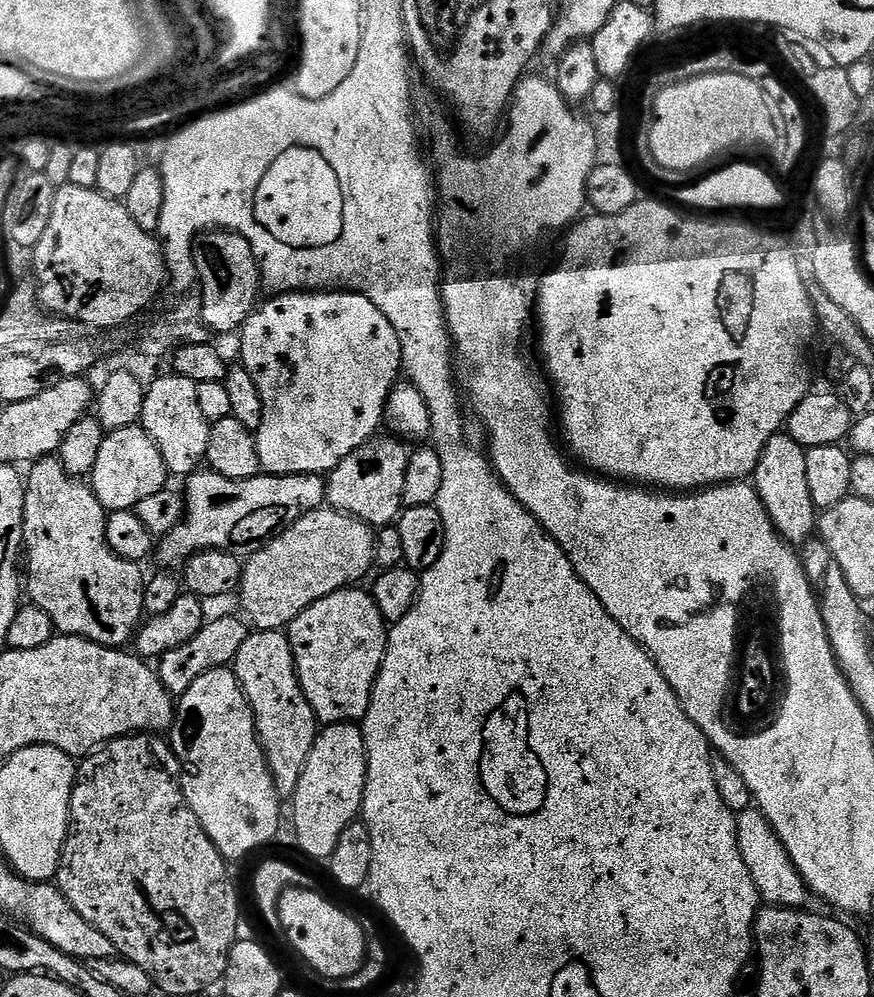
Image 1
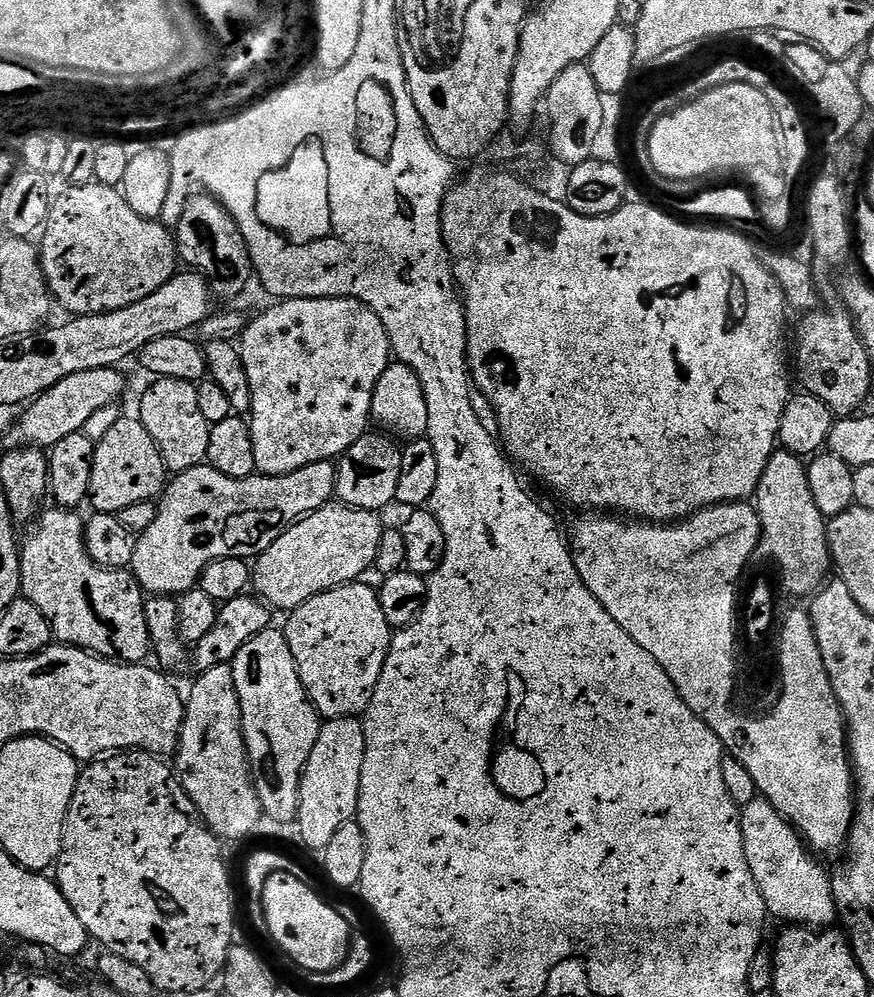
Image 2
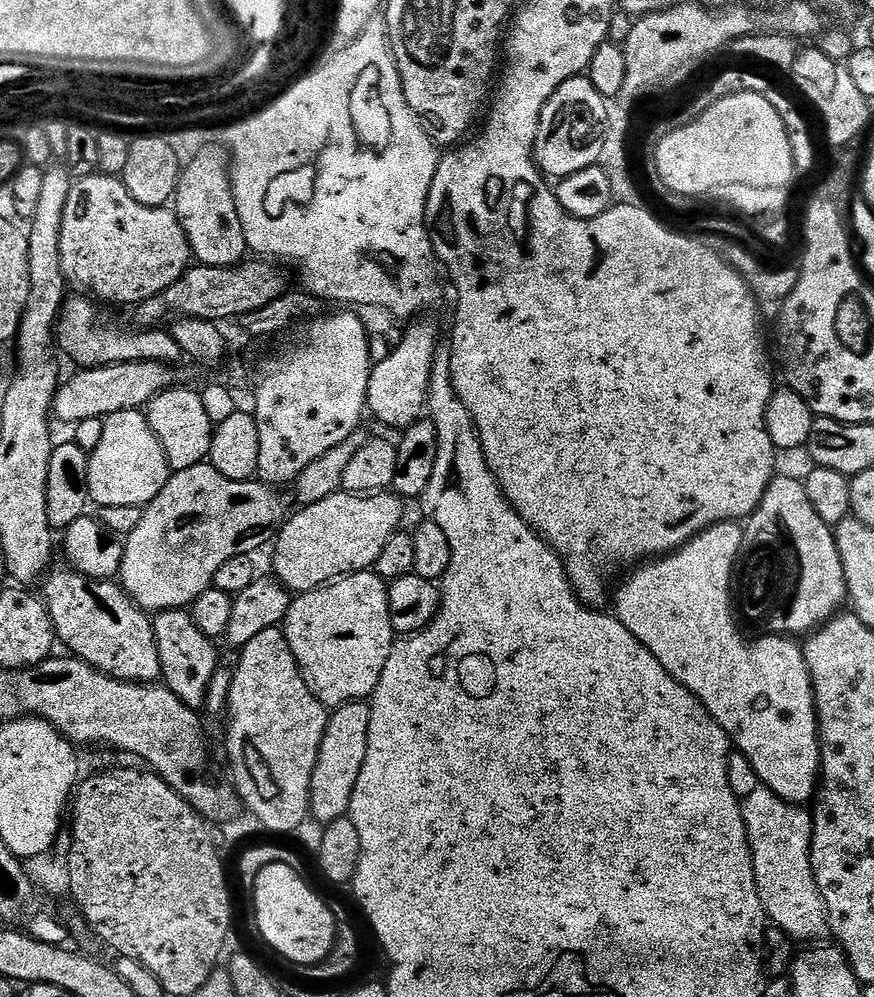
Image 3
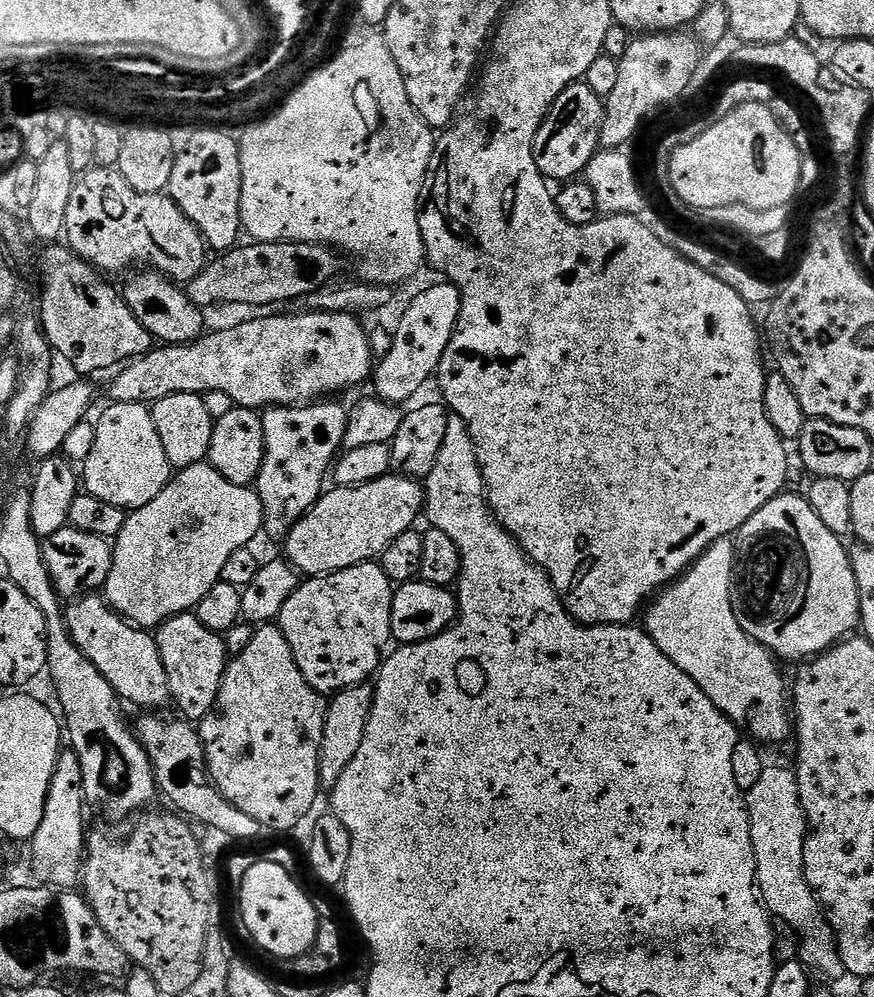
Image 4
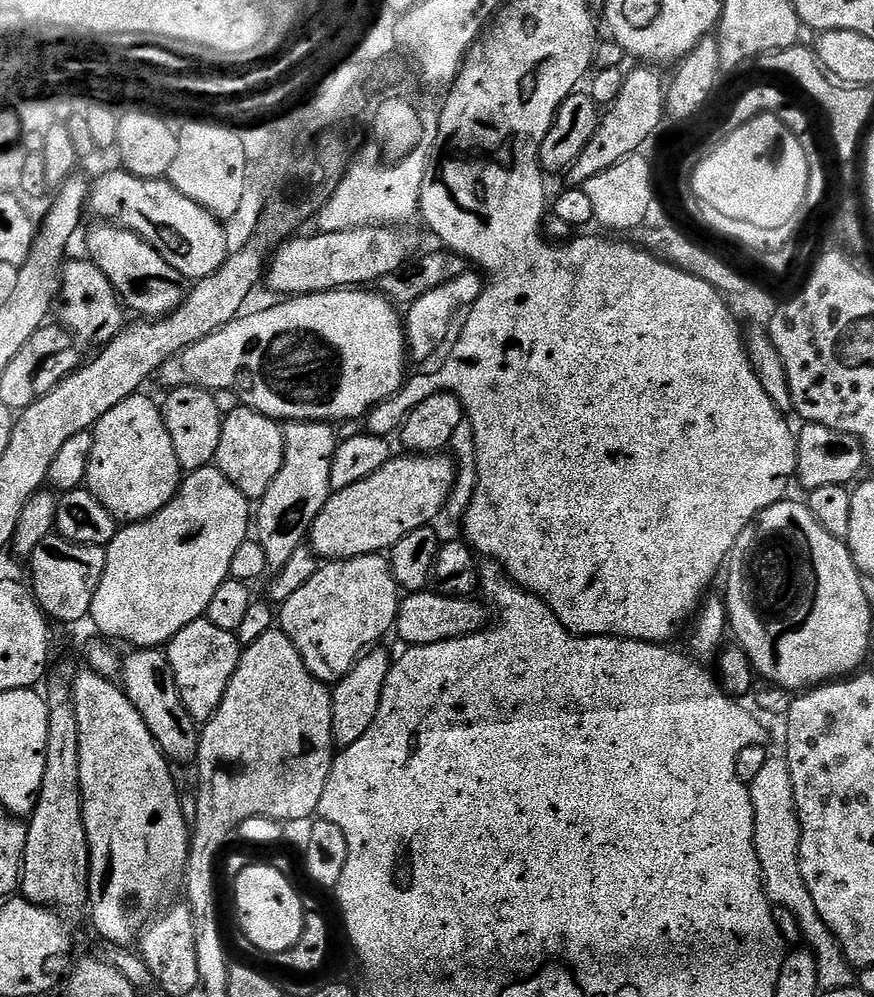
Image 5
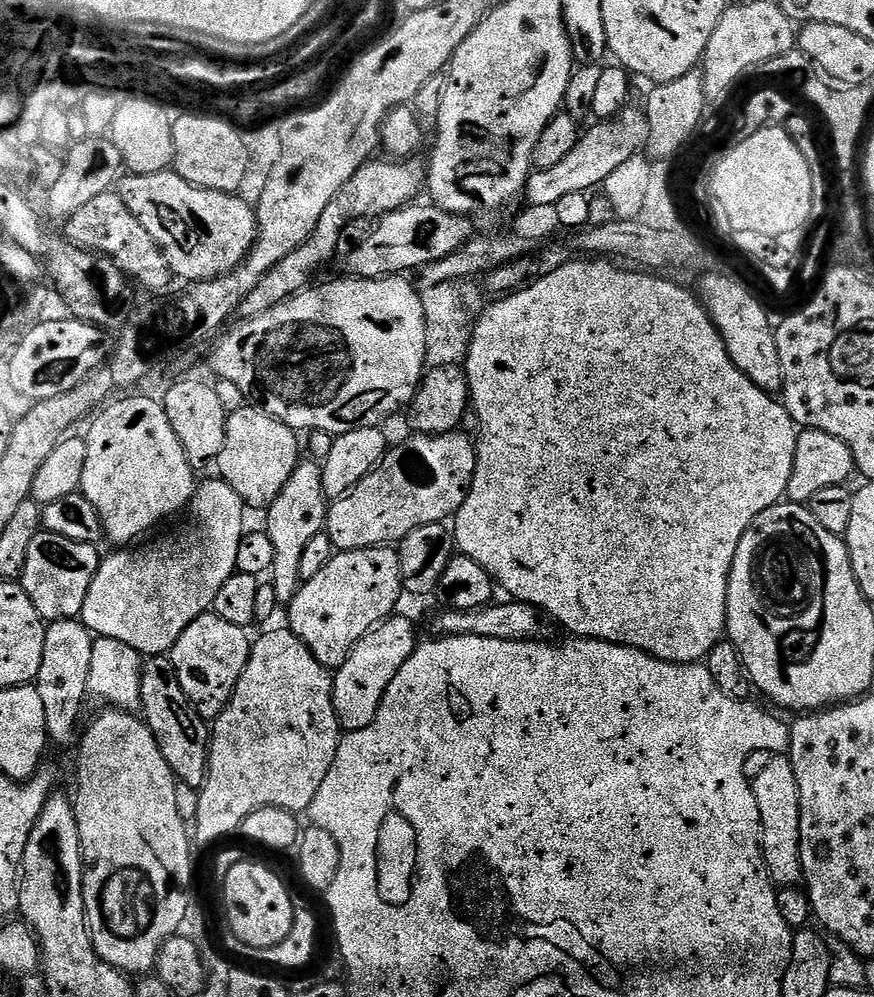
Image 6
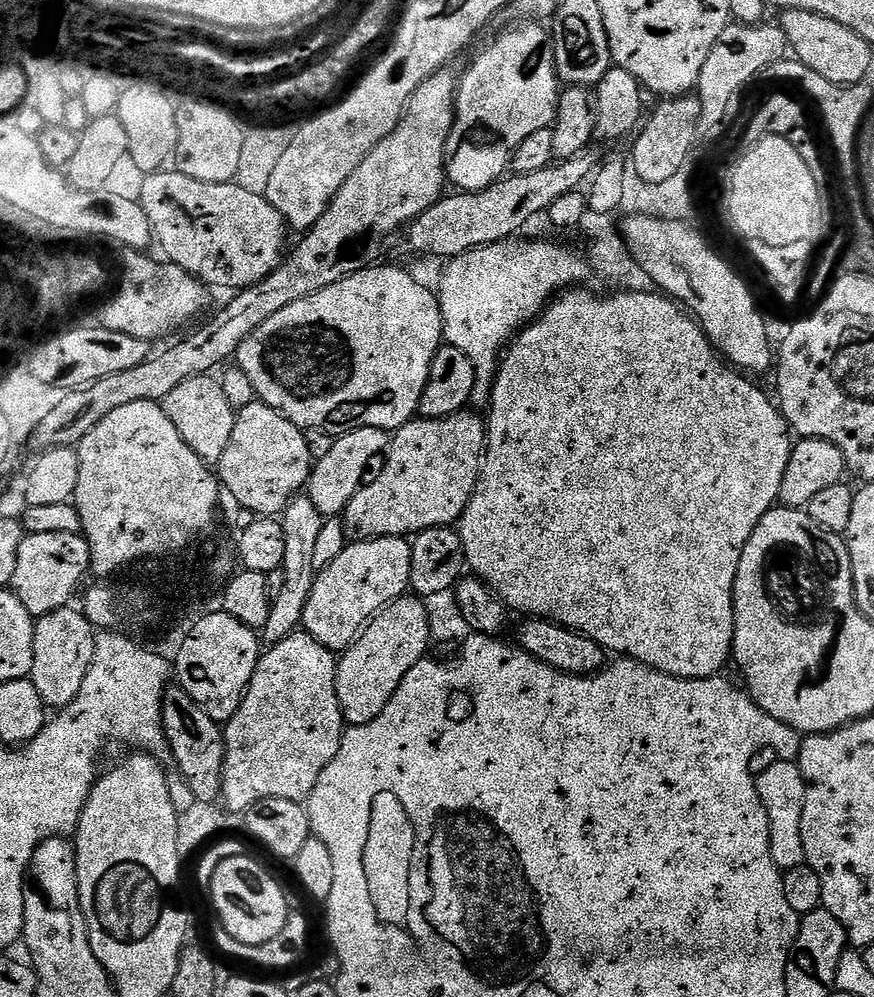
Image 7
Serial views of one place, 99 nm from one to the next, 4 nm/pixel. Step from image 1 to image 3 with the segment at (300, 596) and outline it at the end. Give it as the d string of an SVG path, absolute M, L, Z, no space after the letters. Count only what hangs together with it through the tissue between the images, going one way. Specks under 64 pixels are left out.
M343 490L322 502L303 505L299 510L285 519L279 529L280 537L276 540L276 549L272 552L272 568L275 579L279 580L289 592L299 594L309 592L323 584L331 584L342 576L352 572L367 572L375 565L378 554L390 542L390 538L401 527L400 519L404 516L401 497L385 490L375 494L357 494Z

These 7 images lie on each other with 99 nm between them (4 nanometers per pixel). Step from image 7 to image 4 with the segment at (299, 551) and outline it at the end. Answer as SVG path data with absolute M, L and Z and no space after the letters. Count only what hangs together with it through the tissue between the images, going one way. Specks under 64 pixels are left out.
M336 402L273 406L263 413L264 465L254 487L264 507L263 531L272 540L287 541L297 522L325 491L324 475L329 475L341 451L348 421L348 408L332 403Z

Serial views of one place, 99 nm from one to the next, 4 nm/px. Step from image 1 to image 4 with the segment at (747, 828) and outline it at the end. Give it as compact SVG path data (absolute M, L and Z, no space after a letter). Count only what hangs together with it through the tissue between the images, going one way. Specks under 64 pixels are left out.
M765 766L762 770L762 778L754 785L754 790L746 793L748 817L750 818L750 838L754 846L754 858L756 859L756 883L760 898L764 907L775 919L787 922L790 930L800 943L799 961L808 969L809 973L825 976L828 980L836 980L845 975L844 963L840 957L840 951L836 949L836 935L828 921L828 913L820 906L820 900L814 894L814 890L806 882L804 873L804 843L808 837L808 820L804 817L804 811L800 805L798 794L798 782L795 771L788 768L772 768Z

